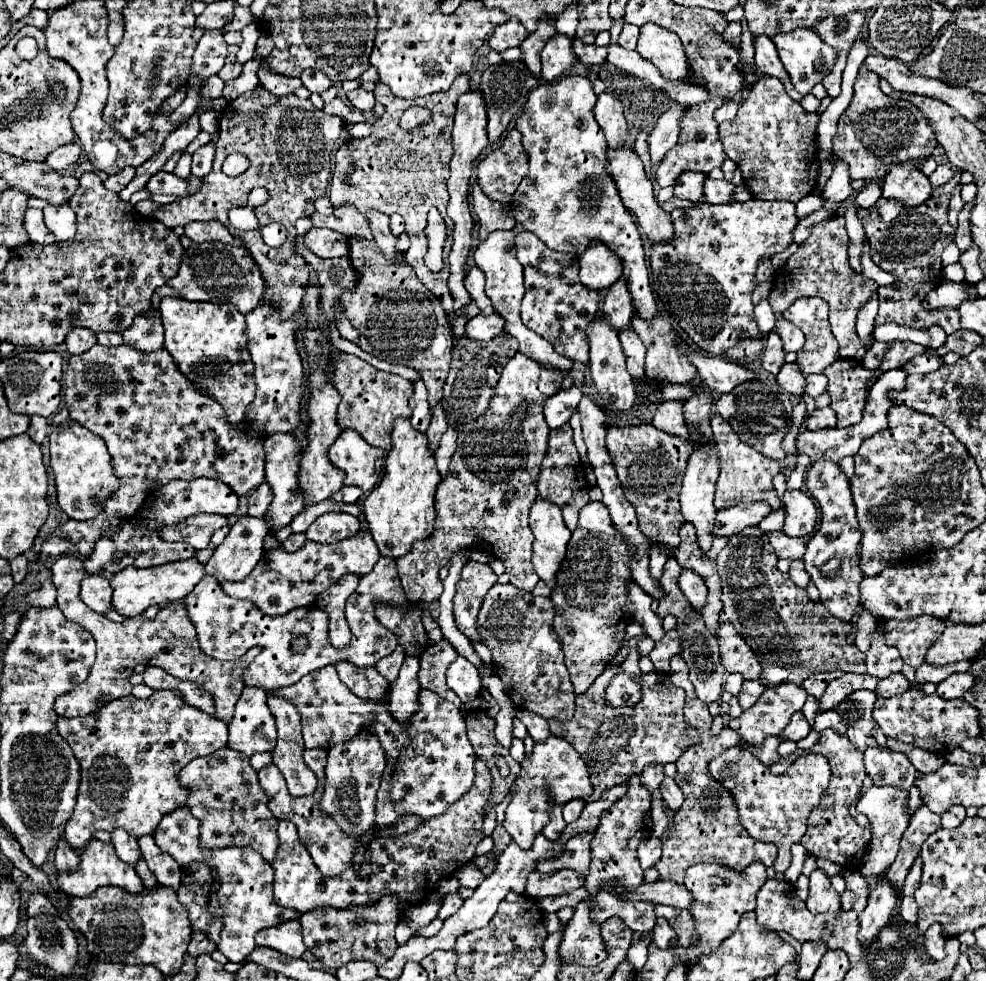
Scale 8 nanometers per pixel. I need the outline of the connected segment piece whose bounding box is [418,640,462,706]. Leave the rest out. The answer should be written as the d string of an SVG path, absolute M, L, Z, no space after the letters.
M432 642L428 644L428 648L424 650L424 654L420 656L420 686L424 690L432 690L438 696L442 696L444 700L460 706L460 698L446 686L446 668L452 660L456 660L456 650L446 642Z

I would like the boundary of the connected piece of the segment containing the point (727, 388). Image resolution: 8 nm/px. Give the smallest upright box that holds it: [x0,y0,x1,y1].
[684,344,758,394]

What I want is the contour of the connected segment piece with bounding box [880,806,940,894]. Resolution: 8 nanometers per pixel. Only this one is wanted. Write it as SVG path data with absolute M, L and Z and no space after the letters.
M920 808L912 814L910 818L910 826L902 836L900 842L900 852L896 856L896 860L892 862L892 866L886 868L884 876L880 876L884 882L892 884L896 888L896 892L900 894L904 888L904 880L906 874L910 870L910 866L914 864L916 856L920 854L920 846L924 844L924 840L934 834L940 828L940 816L930 812L928 808Z

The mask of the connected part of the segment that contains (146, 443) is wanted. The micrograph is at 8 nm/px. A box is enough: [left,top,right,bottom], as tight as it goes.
[64,344,264,518]

